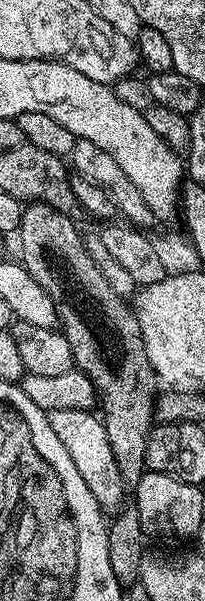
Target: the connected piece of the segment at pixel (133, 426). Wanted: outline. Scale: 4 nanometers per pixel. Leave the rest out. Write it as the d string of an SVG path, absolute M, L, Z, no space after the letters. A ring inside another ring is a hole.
M43 201L27 204L22 210L16 234L18 249L22 252L20 264L28 271L28 275L32 275L32 279L36 279L36 283L40 283L40 287L44 287L44 291L48 291L58 312L60 331L68 339L68 347L72 347L75 366L81 373L88 375L94 385L100 402L100 416L108 431L108 443L112 443L112 455L116 455L120 475L126 480L127 486L134 487L142 474L147 472L146 452L150 431L156 424L160 382L146 354L137 312L128 304L127 298L112 291L112 283L104 279L104 271L100 271L92 255L88 255L83 234L78 234L74 220L73 216L56 211Z

